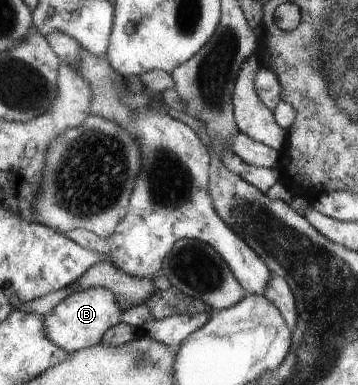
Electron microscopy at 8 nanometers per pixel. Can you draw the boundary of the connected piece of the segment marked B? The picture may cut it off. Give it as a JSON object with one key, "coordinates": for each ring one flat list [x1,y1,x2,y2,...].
{"coordinates":[[89,287,83,291,75,291,60,300,50,311,43,314,43,333,47,339,66,352,91,347,99,342,101,335,120,322,122,310,115,303,111,291,103,287]]}

